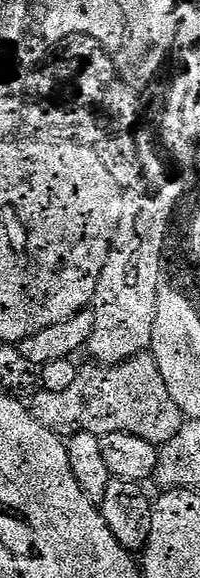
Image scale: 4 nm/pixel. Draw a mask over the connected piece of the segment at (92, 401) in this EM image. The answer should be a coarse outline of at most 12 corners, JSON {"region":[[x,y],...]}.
{"region":[[152,353],[88,366],[32,396],[62,437],[133,434],[156,445],[183,422]]}

